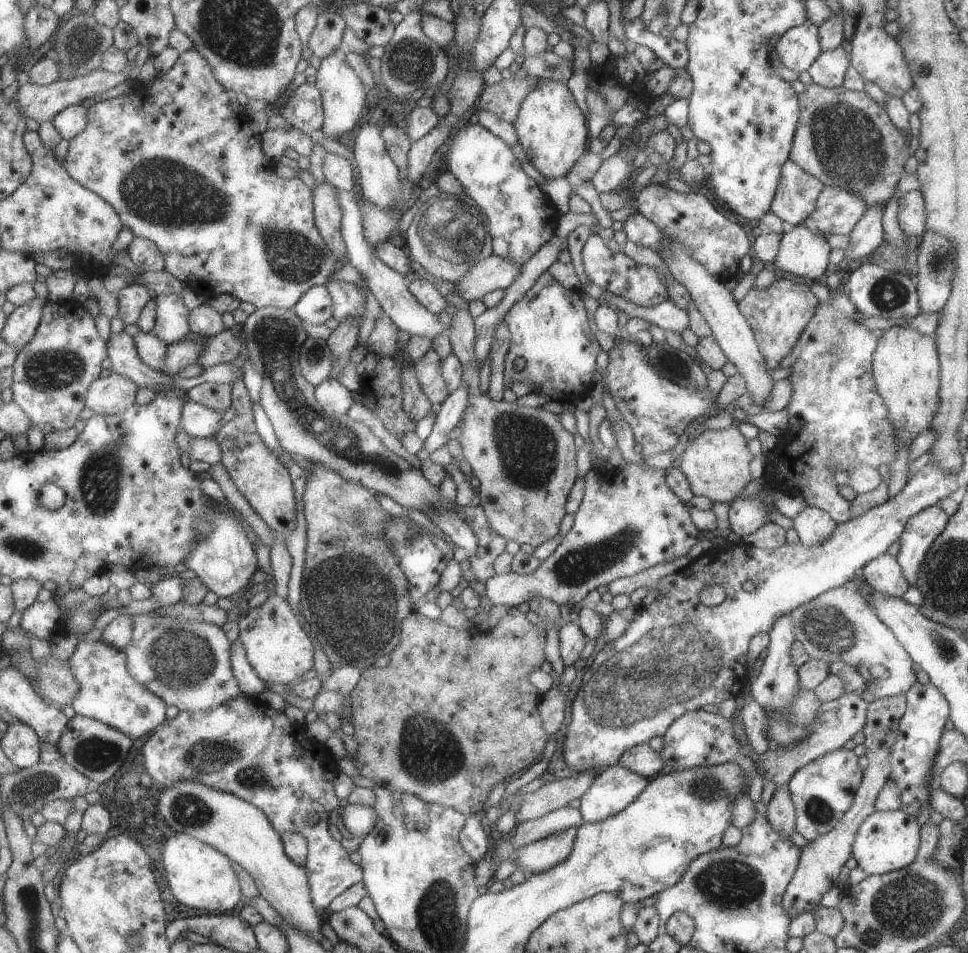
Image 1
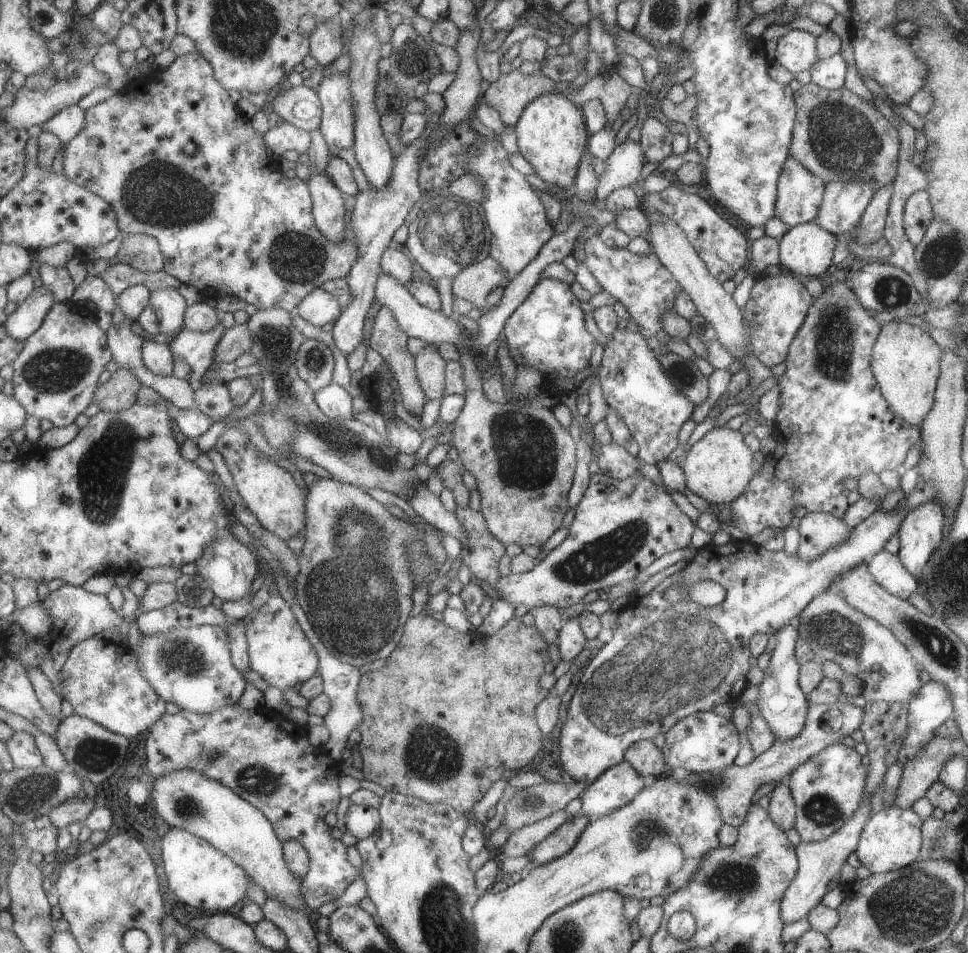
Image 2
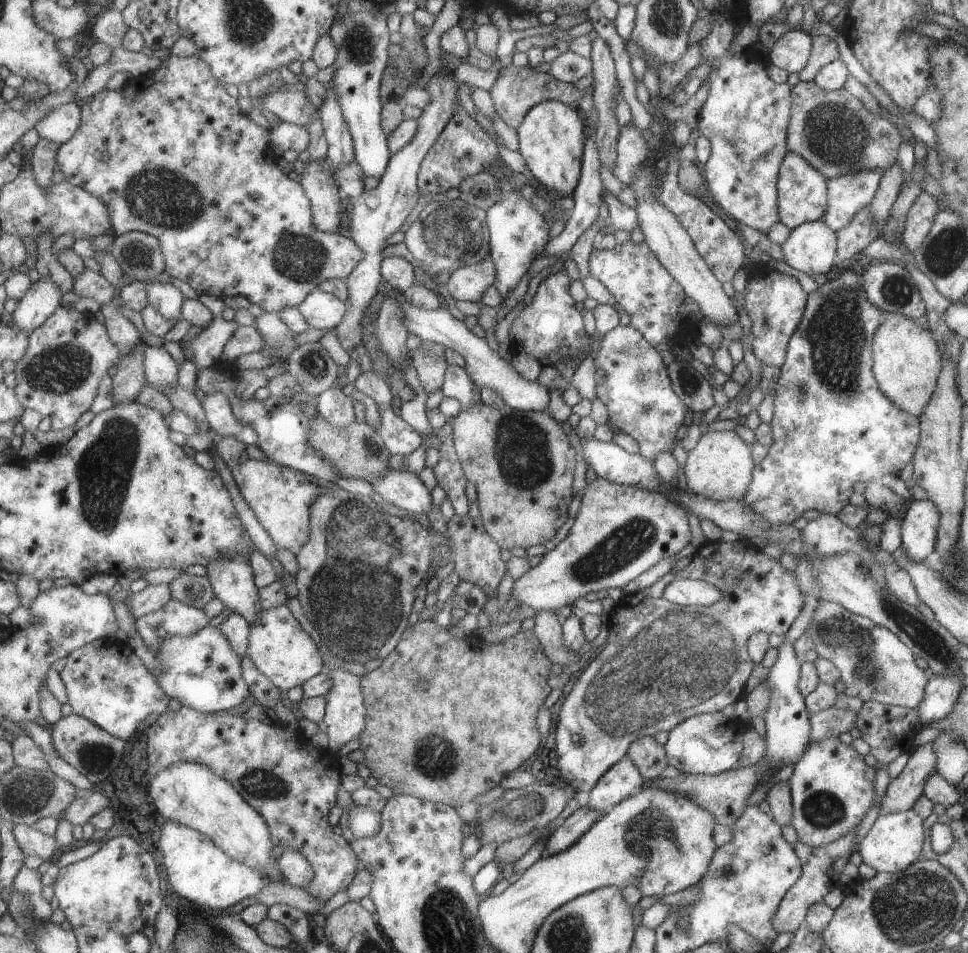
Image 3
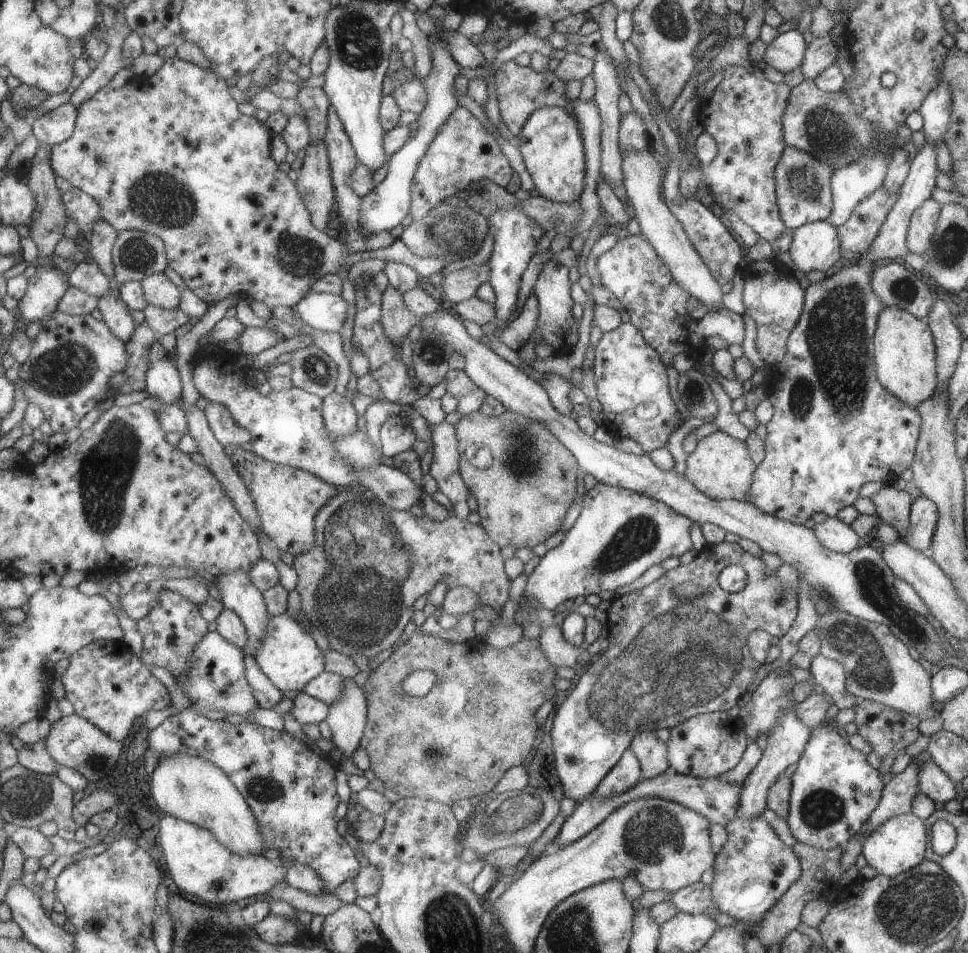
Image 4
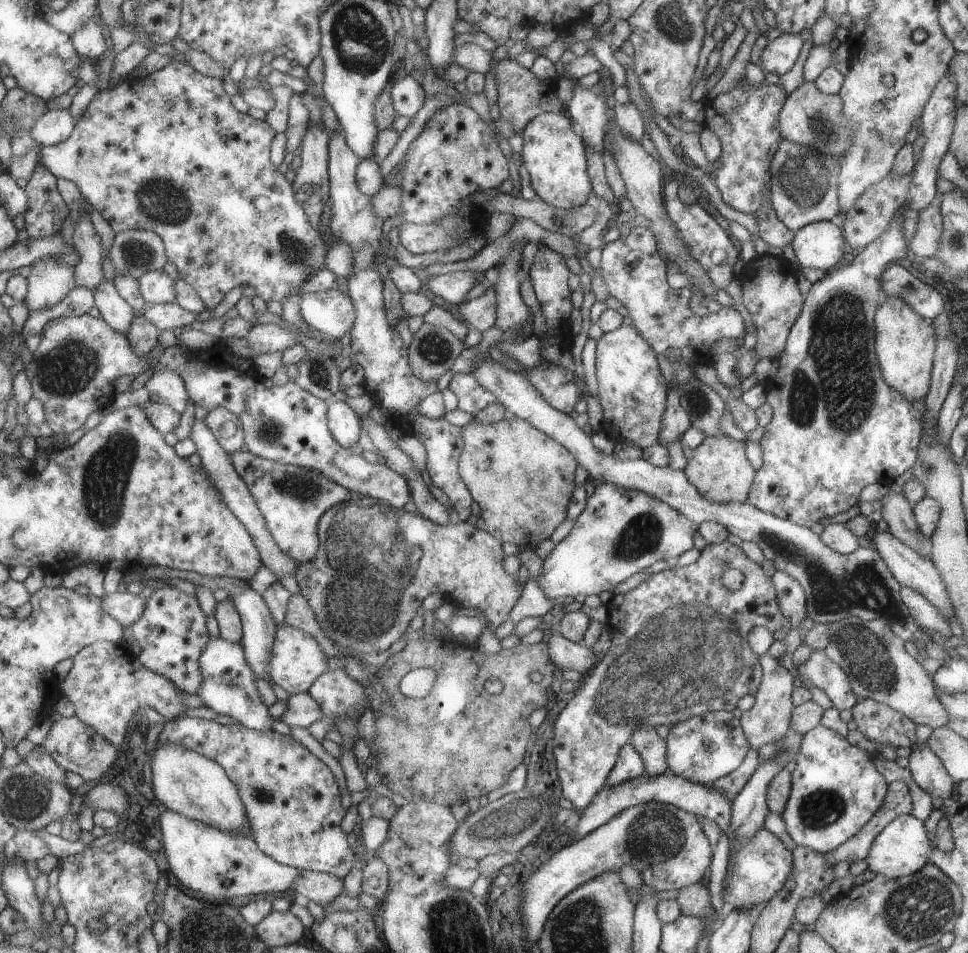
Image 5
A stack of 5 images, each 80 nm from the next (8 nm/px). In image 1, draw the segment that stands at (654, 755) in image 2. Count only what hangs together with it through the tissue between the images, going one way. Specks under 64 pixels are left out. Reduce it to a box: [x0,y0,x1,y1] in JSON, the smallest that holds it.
[617,743,664,778]

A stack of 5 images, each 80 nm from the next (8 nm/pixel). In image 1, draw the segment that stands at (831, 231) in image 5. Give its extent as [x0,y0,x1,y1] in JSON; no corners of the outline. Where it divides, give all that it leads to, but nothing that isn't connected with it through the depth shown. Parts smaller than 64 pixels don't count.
[771,225,830,281]

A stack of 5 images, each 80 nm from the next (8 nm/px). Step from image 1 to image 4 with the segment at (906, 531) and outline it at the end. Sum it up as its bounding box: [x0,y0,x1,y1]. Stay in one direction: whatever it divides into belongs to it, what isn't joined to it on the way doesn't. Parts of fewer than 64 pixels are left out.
[903,495,938,553]

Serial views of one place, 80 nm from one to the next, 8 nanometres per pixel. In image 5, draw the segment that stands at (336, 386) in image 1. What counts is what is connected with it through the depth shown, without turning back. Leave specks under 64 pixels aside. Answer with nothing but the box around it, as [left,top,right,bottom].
[327,395,360,449]

